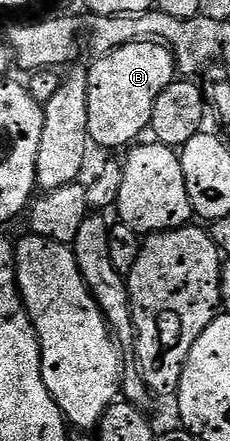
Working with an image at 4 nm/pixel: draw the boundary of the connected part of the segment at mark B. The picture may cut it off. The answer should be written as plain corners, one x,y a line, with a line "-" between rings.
141,39
97,56
95,60
86,69
88,140
93,146
123,150
139,142
143,133
149,132
158,95
162,95
162,91
177,80
176,58
167,45
151,39

